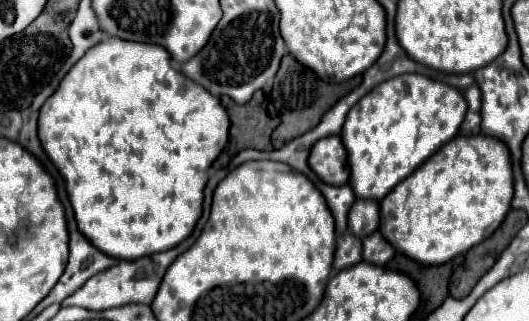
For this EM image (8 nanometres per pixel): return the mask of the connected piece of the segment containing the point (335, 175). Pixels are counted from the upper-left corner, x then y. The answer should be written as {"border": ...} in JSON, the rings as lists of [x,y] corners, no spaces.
{"border":[[[340,135],[324,137],[312,147],[310,155],[310,167],[314,173],[330,185],[346,185],[350,179],[350,167],[348,167],[348,155],[342,145]]]}

